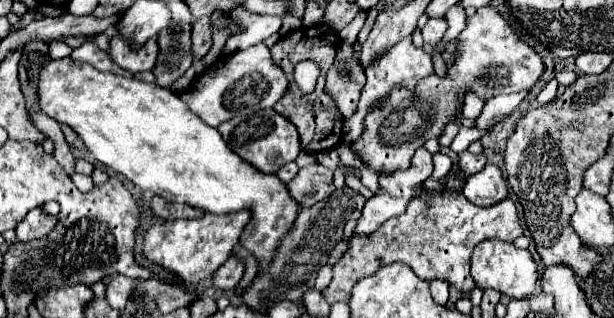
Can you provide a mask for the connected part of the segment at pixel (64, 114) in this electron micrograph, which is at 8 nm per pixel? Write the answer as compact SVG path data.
M61 58L47 60L41 66L37 96L41 112L45 112L59 124L67 124L73 132L77 132L77 136L83 140L95 160L115 170L117 174L123 174L141 190L151 190L165 200L183 202L213 214L229 214L237 212L239 208L251 210L253 216L243 230L241 244L257 256L259 270L267 268L267 262L275 256L275 250L279 248L279 240L293 226L299 206L275 174L259 174L253 166L247 166L247 162L235 156L235 152L223 142L219 130L205 126L205 122L201 122L191 110L185 108L185 102L175 92L171 92L169 88L141 82L137 78L123 78L113 72L99 72L93 66L73 58Z

